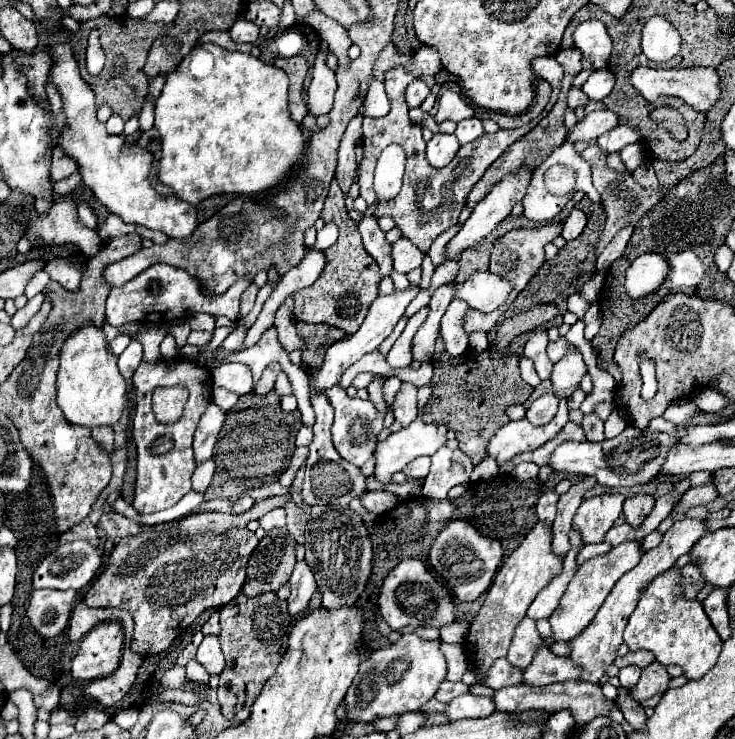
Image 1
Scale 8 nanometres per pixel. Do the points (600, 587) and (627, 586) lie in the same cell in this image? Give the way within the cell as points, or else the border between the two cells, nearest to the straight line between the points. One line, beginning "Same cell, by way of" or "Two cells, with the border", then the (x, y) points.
Two cells, with the border (577, 637), (591, 624), (599, 608), (601, 608), (607, 596), (611, 593), (613, 586), (629, 570), (632, 570), (639, 564), (642, 558), (642, 551)

